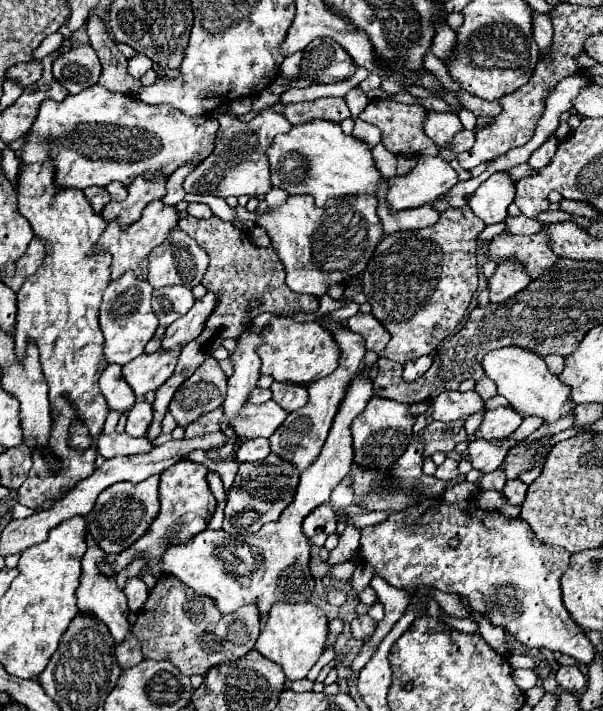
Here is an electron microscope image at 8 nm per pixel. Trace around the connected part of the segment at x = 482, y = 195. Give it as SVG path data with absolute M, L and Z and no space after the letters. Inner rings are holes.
M495 172L473 192L469 206L473 214L479 216L485 224L497 224L505 222L507 206L513 202L513 198L515 198L513 180L503 172Z

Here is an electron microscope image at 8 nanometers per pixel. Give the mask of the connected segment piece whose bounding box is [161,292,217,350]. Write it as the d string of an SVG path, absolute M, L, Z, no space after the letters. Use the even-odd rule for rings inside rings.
M207 292L201 300L193 304L193 308L183 318L175 320L165 330L165 338L161 340L161 350L177 350L177 348L183 348L187 342L191 342L193 338L197 338L201 334L201 328L205 326L205 320L213 310L215 300L217 296Z

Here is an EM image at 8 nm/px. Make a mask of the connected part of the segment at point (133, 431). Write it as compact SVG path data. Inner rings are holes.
M139 400L133 410L129 410L127 414L127 426L125 426L125 432L129 436L145 436L147 430L149 430L149 424L153 420L153 406L145 400Z

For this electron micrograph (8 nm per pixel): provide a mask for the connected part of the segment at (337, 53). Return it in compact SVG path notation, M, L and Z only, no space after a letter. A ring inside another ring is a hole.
M331 38L313 40L303 50L299 78L311 78L317 84L333 84L355 74L355 62L345 48Z

